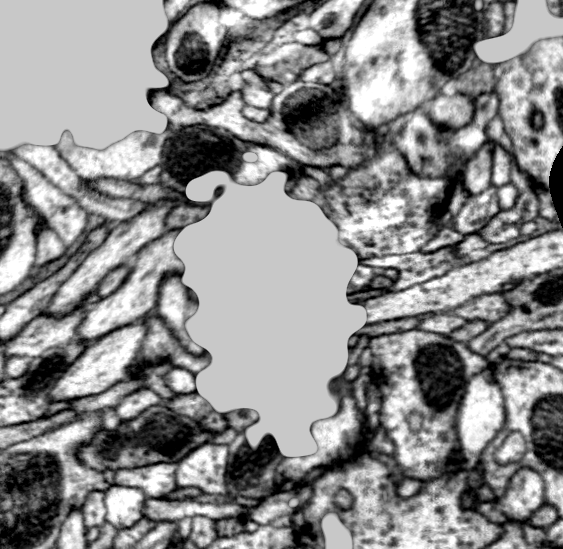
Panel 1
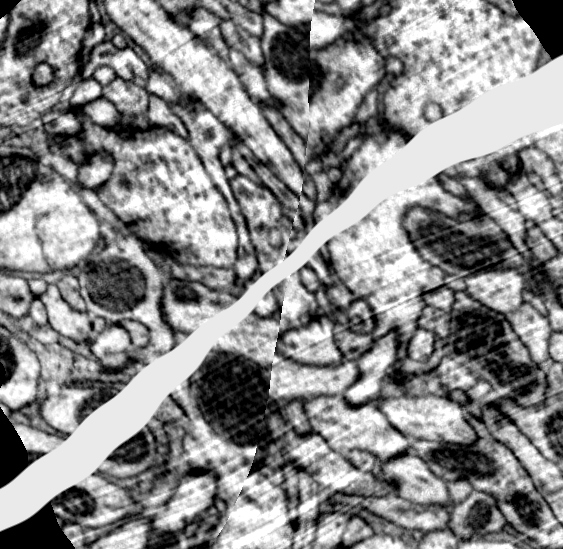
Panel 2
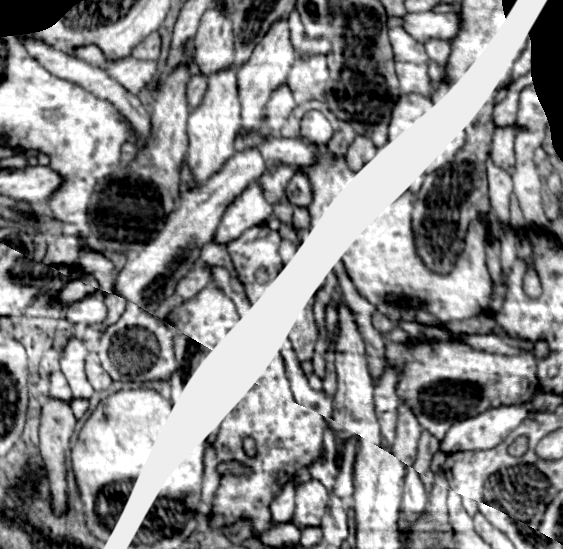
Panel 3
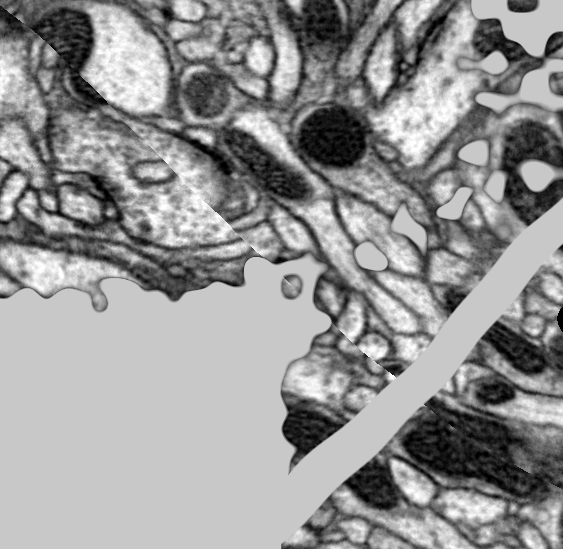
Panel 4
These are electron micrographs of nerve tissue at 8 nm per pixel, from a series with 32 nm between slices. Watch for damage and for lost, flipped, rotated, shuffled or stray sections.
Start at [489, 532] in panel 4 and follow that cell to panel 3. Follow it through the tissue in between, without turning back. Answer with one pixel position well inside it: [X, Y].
[438, 49]

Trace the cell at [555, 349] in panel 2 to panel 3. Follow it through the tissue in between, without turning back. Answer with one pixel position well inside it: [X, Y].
[423, 26]

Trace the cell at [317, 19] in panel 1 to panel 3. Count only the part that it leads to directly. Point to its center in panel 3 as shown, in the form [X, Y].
[57, 420]

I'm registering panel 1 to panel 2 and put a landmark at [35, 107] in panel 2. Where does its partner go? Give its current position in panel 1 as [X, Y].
[507, 90]

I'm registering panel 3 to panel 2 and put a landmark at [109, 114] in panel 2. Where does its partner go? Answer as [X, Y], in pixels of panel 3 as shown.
[285, 503]

